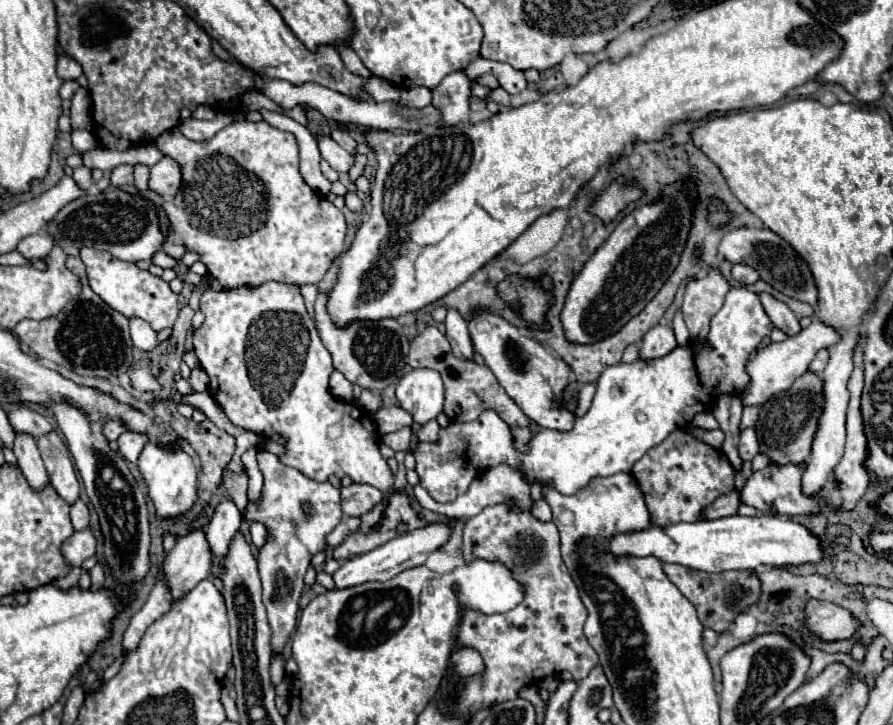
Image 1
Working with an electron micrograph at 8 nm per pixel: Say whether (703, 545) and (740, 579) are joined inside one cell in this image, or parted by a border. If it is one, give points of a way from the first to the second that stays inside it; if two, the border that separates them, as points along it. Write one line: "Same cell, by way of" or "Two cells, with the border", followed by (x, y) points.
Two cells, with the border (662, 563), (672, 563), (672, 565), (688, 566), (688, 569), (702, 570), (704, 573), (726, 573), (726, 571), (731, 570), (752, 571)

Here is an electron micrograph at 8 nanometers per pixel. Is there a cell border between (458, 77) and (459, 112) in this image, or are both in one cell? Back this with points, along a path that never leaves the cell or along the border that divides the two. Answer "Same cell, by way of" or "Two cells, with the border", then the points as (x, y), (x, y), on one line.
Same cell, by way of (464, 95)

